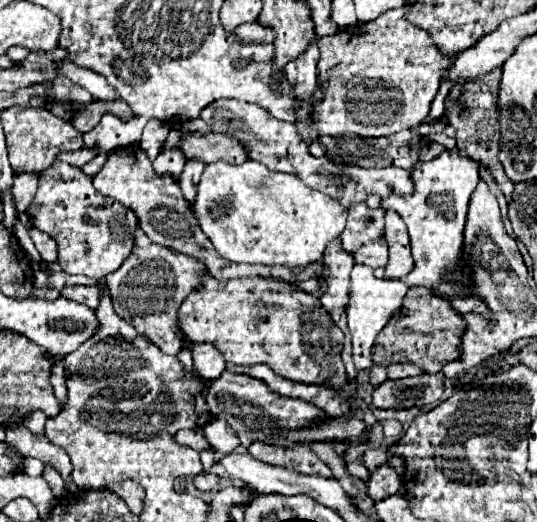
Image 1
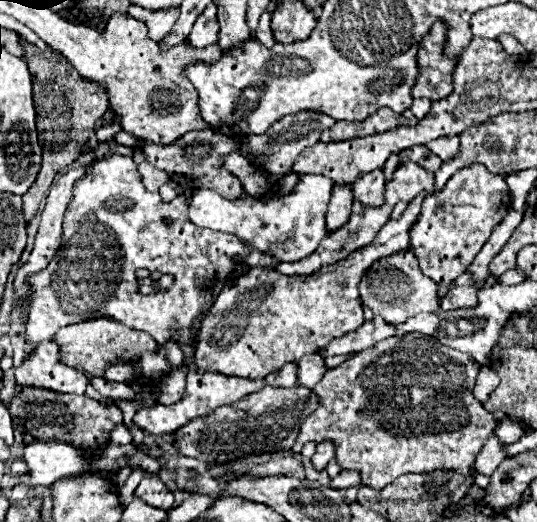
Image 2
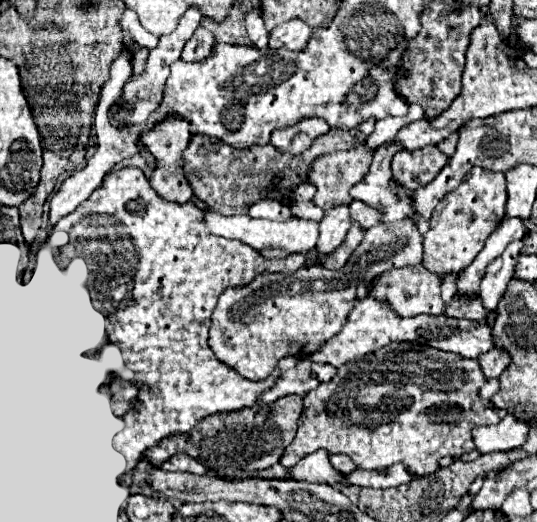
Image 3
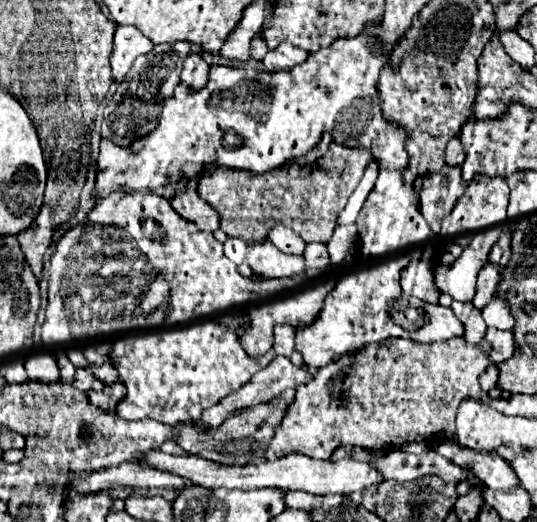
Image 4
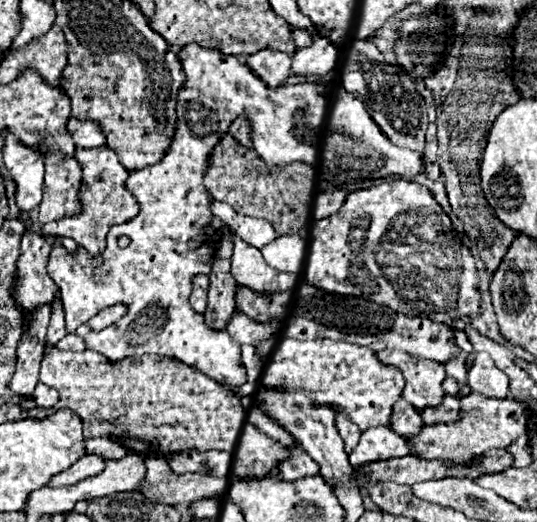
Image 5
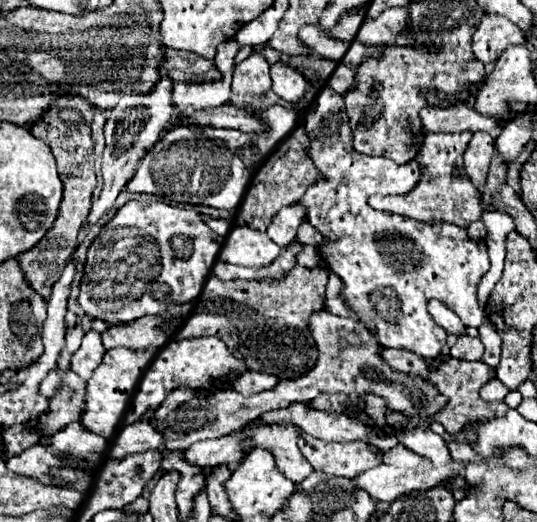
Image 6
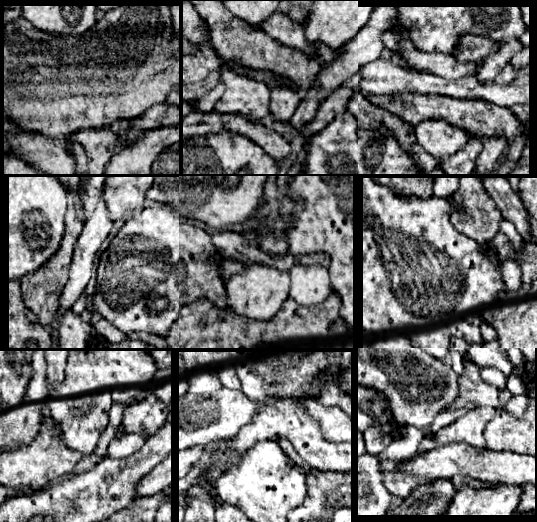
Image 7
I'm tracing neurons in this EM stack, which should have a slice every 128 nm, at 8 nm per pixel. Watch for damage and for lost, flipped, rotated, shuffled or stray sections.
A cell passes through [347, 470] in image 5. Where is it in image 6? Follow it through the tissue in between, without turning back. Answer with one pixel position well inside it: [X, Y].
[163, 502]

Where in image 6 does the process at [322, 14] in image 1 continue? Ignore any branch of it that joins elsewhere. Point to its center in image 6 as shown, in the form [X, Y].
[189, 97]

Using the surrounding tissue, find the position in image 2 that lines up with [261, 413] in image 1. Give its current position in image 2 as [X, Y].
[275, 413]

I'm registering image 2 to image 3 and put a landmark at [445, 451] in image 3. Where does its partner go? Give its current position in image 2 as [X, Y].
[445, 451]

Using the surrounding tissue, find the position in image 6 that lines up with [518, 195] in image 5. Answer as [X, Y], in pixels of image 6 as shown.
[18, 205]

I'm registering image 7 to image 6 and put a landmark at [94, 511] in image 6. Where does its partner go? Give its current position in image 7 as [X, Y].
[99, 515]

